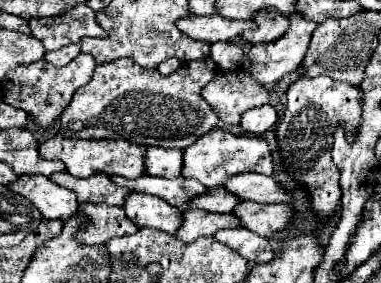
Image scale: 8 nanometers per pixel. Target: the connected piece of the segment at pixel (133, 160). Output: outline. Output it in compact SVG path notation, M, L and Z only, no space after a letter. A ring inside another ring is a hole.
M73 140L69 158L65 158L67 172L75 178L87 178L95 172L119 174L125 178L143 176L143 148L131 142L97 142Z

